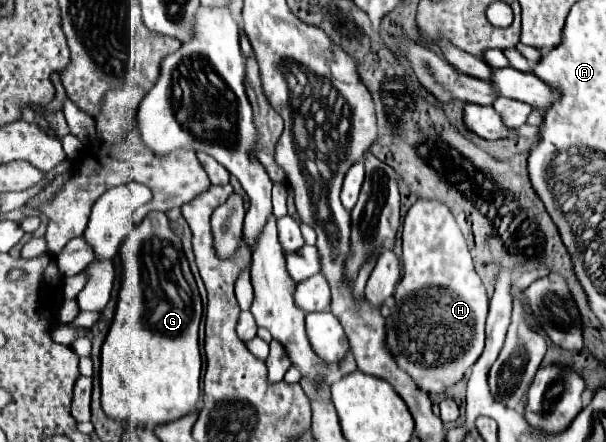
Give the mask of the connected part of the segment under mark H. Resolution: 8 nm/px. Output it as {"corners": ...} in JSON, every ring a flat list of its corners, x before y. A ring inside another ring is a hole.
{"corners":[[417,200,403,220,401,238,403,276,393,294,395,308,387,318,385,344,391,350,399,368,411,374,411,378,423,392,427,392,429,396,437,396,455,386,483,352,489,298,479,274,473,268,473,260,465,244,465,238,445,204,433,200]]}

